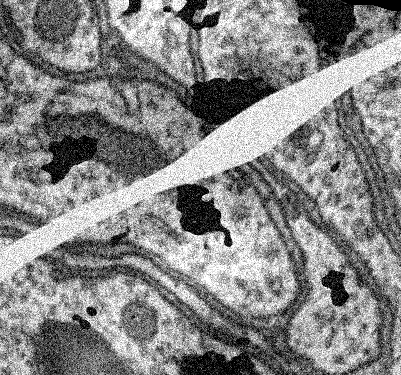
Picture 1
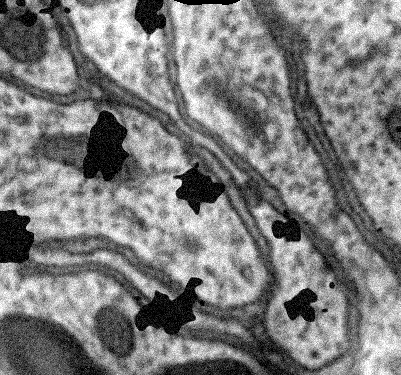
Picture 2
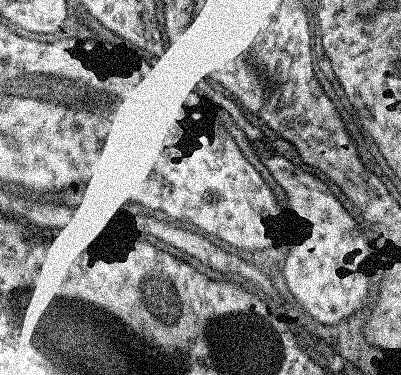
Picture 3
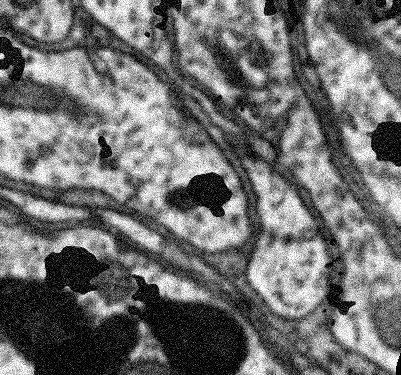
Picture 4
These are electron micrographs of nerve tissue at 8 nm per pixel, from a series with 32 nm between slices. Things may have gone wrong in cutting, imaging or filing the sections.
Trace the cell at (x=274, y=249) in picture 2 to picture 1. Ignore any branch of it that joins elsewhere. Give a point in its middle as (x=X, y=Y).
(x=339, y=323)

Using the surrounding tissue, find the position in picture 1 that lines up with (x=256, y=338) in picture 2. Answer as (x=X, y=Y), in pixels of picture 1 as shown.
(x=273, y=349)

